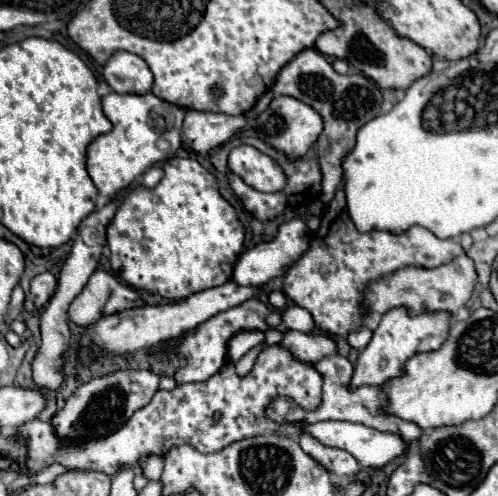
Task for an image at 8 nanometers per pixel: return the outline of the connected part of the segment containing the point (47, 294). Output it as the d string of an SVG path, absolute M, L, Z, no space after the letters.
M43 272L31 280L31 300L35 302L37 310L41 310L53 296L57 288L57 280L51 272Z

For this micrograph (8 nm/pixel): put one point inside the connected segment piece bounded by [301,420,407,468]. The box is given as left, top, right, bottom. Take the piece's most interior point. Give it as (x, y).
(372, 448)

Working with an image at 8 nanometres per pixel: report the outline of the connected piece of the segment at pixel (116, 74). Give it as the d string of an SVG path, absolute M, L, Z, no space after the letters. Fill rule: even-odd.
M115 52L103 68L107 84L119 94L147 94L153 86L153 74L143 58L131 52Z

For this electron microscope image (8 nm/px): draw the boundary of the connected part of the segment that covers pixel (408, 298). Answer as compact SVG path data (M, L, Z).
M467 254L457 256L449 264L443 264L439 268L427 270L427 268L403 268L397 270L383 280L377 280L369 284L365 290L365 306L373 312L385 314L391 308L405 306L411 314L421 314L421 312L435 312L435 310L445 310L451 316L457 314L457 308L465 306L465 302L471 298L471 292L477 284L477 272L475 264Z

